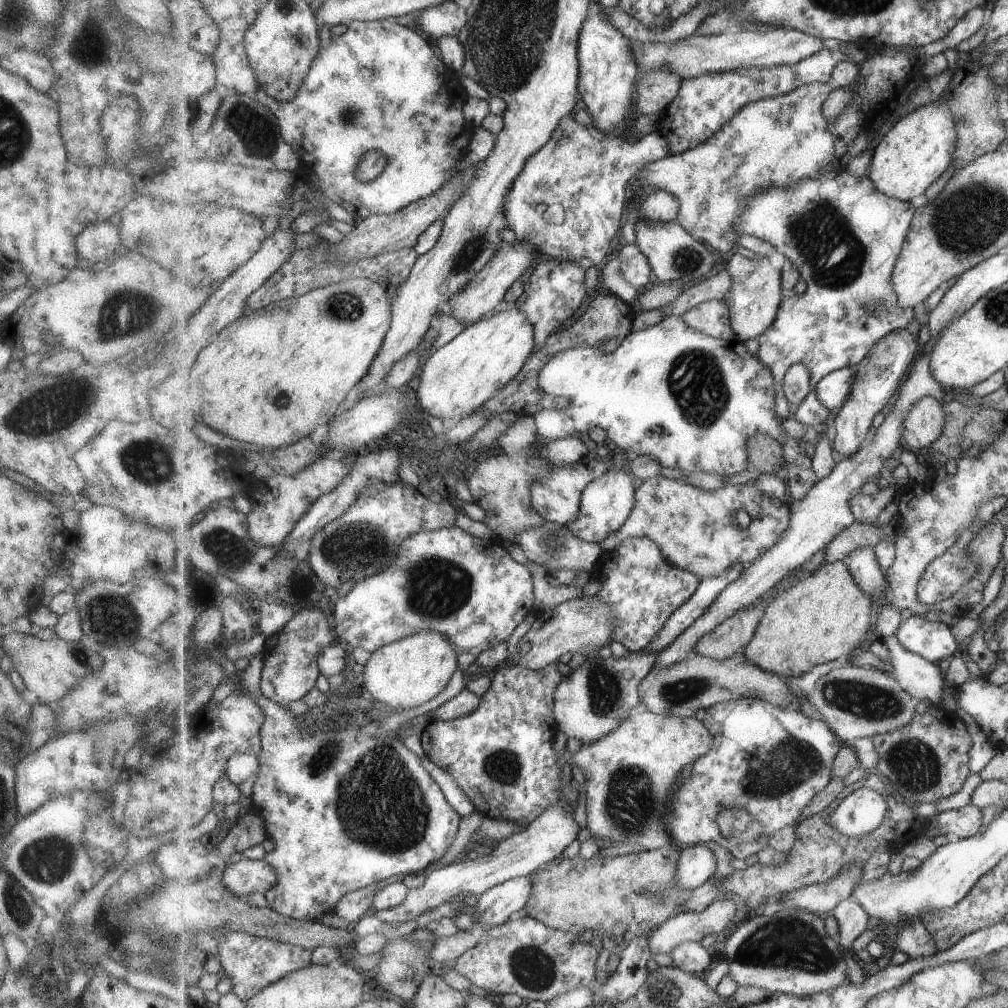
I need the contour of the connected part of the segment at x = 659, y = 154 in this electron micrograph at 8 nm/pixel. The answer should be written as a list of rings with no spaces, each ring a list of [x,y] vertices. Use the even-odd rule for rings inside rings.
[[[566,115],[551,141],[538,154],[529,158],[523,174],[513,182],[507,194],[507,226],[518,241],[529,242],[544,257],[576,263],[589,258],[599,269],[610,260],[611,244],[620,234],[629,207],[629,180],[651,162],[658,162],[671,155],[669,142],[661,132],[651,132],[635,140],[609,136],[593,126],[583,126],[573,115]]]

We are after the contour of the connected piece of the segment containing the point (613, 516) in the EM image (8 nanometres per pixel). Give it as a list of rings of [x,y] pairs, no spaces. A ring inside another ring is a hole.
[[[621,450],[616,456],[610,456],[607,474],[593,480],[583,491],[579,516],[565,526],[575,538],[588,543],[599,543],[617,532],[631,516],[636,503],[636,488],[639,481],[631,476],[633,454],[629,450]]]

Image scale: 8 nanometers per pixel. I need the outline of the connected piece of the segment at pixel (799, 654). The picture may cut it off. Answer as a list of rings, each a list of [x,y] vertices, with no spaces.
[[[844,561],[828,565],[825,563],[817,572],[804,576],[795,587],[782,592],[768,606],[753,640],[744,648],[742,657],[744,661],[749,661],[760,669],[781,677],[803,676],[819,664],[825,664],[831,660],[843,660],[843,658],[849,660],[857,653],[856,649],[870,638],[875,622],[877,622],[875,602],[871,595],[868,595],[855,582],[850,567]]]

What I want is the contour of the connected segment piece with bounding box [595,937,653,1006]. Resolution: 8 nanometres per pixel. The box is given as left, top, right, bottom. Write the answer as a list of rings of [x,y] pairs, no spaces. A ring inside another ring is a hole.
[[[637,937],[623,950],[617,968],[608,978],[604,988],[598,992],[596,1002],[614,1001],[616,1006],[627,1002],[639,991],[643,990],[650,977],[647,962],[653,953],[649,948],[649,937]]]

